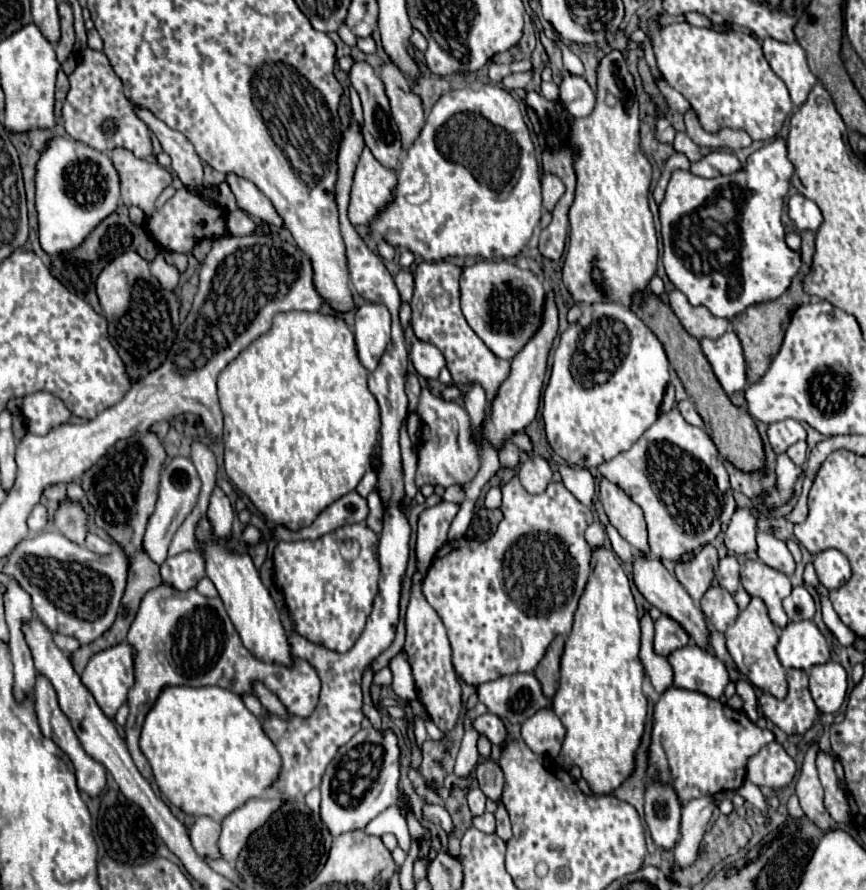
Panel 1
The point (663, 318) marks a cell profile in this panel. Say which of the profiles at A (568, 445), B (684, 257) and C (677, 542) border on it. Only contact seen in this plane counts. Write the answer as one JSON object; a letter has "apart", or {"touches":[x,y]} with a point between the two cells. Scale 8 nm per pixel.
{"A":{"touches":[655,336]},"B":"apart","C":{"touches":[714,444]}}

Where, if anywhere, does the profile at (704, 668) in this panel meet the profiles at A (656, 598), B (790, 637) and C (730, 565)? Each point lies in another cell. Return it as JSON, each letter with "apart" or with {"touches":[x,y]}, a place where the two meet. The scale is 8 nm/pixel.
{"A":{"touches":[697,646]},"B":"apart","C":"apart"}

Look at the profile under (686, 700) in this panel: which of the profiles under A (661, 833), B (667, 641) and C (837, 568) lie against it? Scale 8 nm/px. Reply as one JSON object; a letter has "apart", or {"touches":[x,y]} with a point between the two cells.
{"A":{"touches":[672,788]},"B":"apart","C":"apart"}

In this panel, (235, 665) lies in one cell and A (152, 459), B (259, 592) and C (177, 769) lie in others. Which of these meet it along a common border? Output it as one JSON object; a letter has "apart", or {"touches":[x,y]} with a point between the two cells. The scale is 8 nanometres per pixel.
{"A":{"touches":[138,609]},"B":{"touches":[245,646]},"C":{"touches":[155,702]}}

